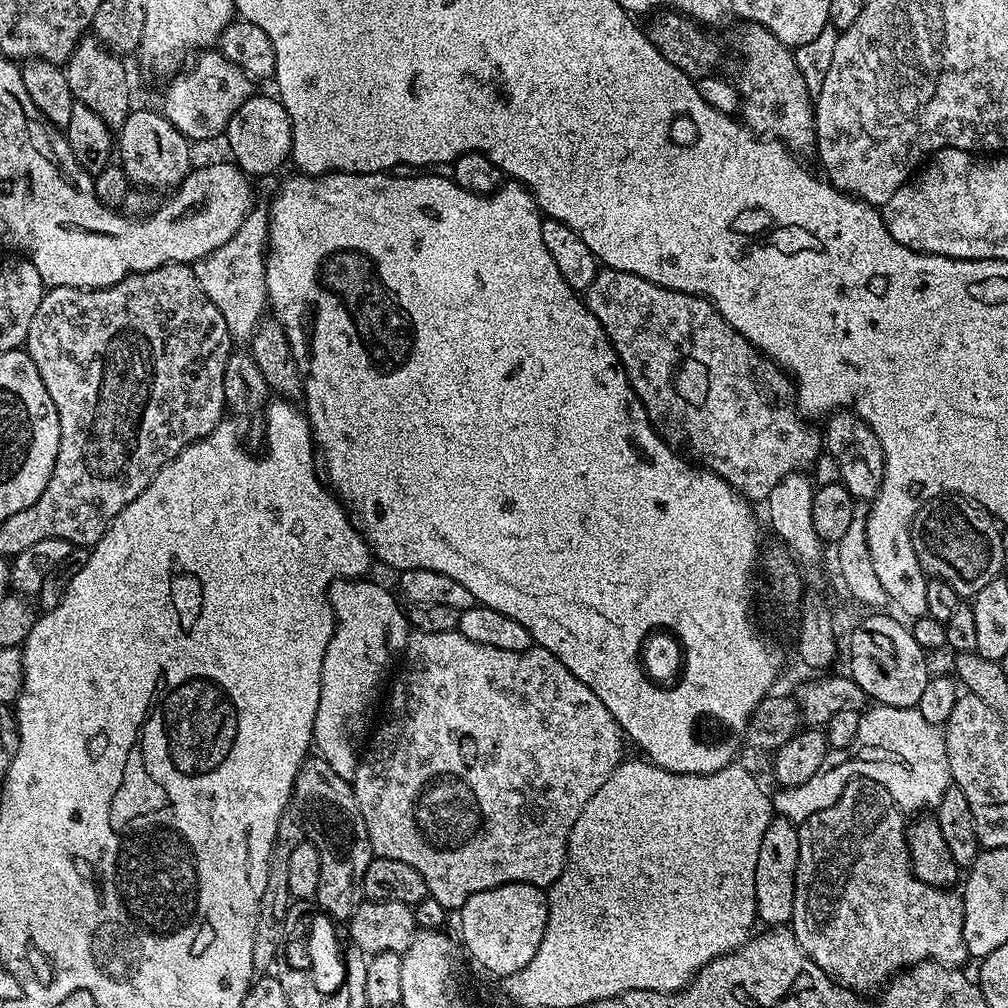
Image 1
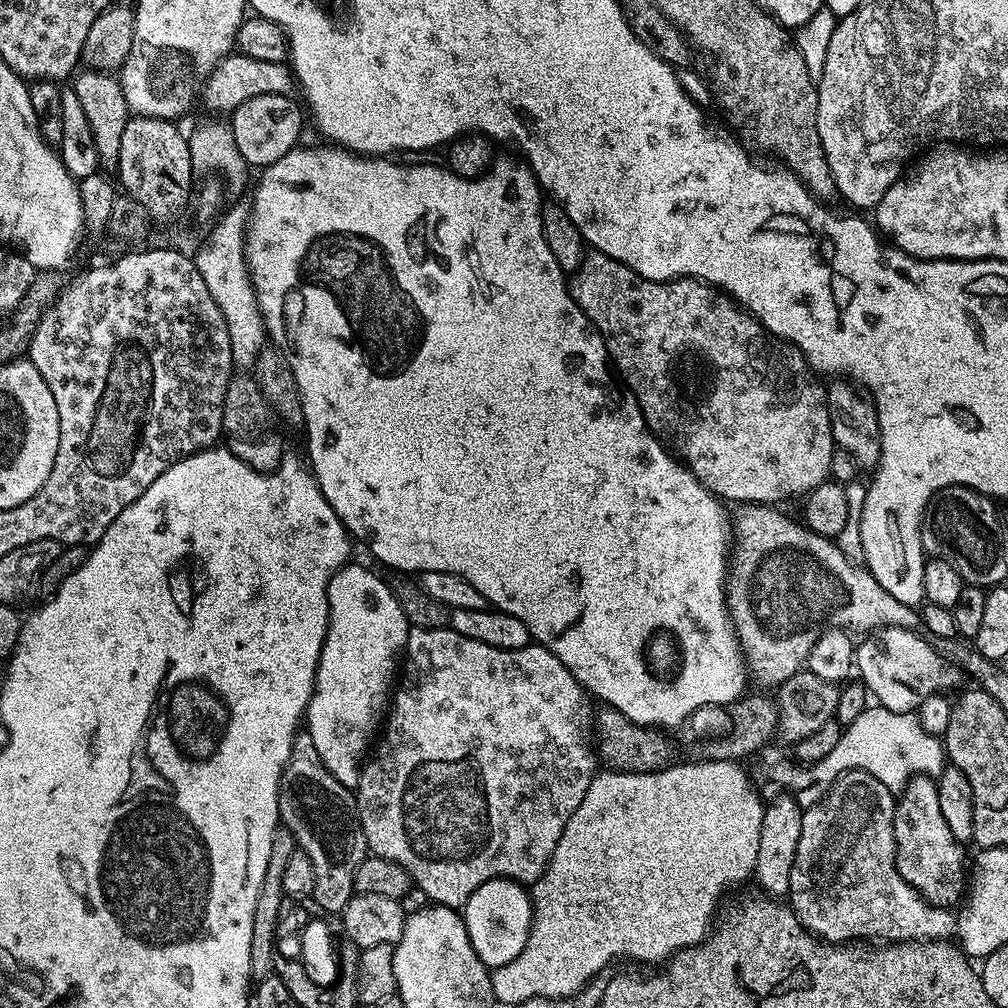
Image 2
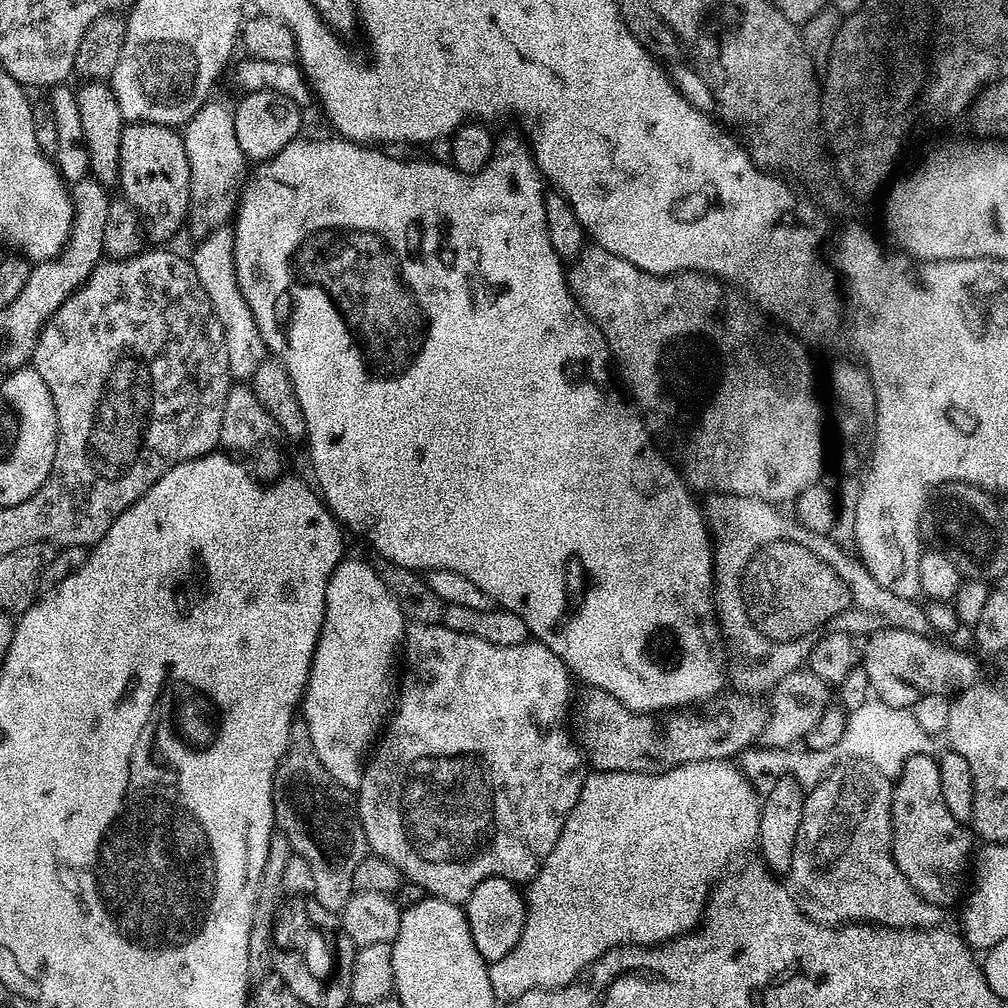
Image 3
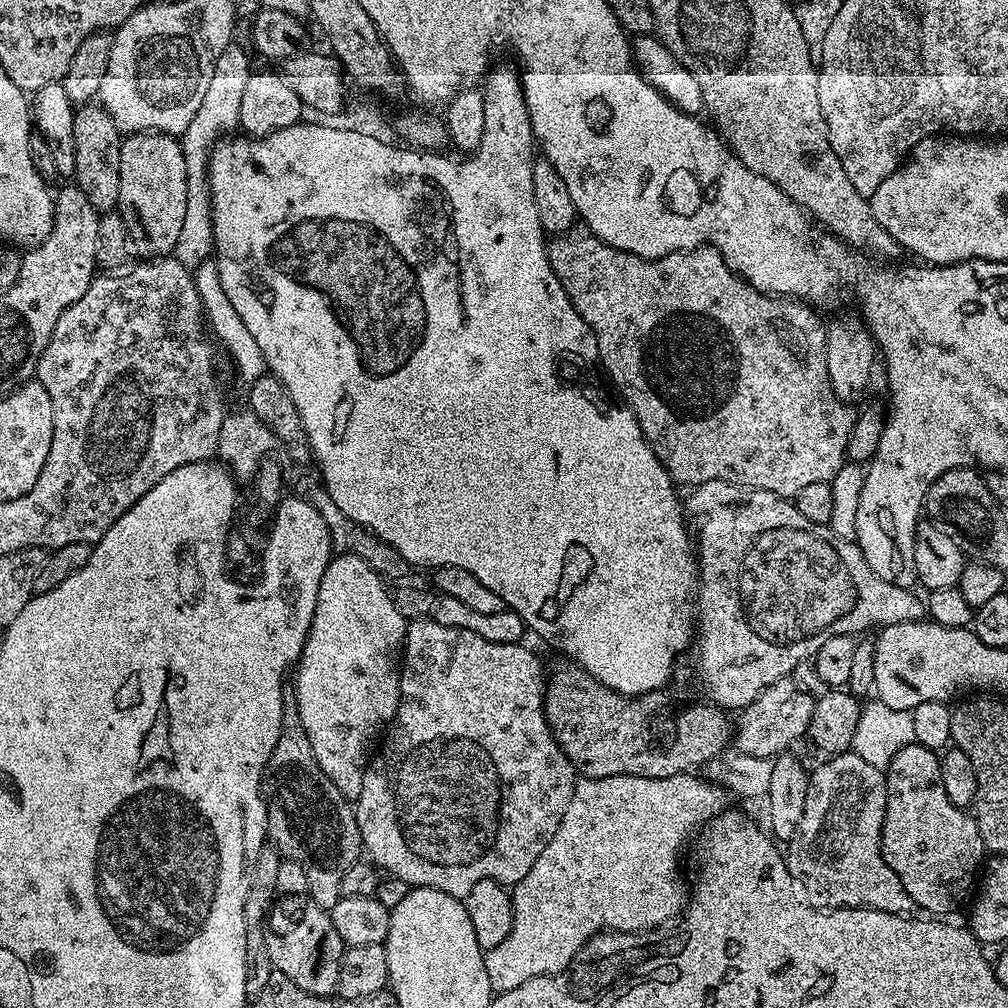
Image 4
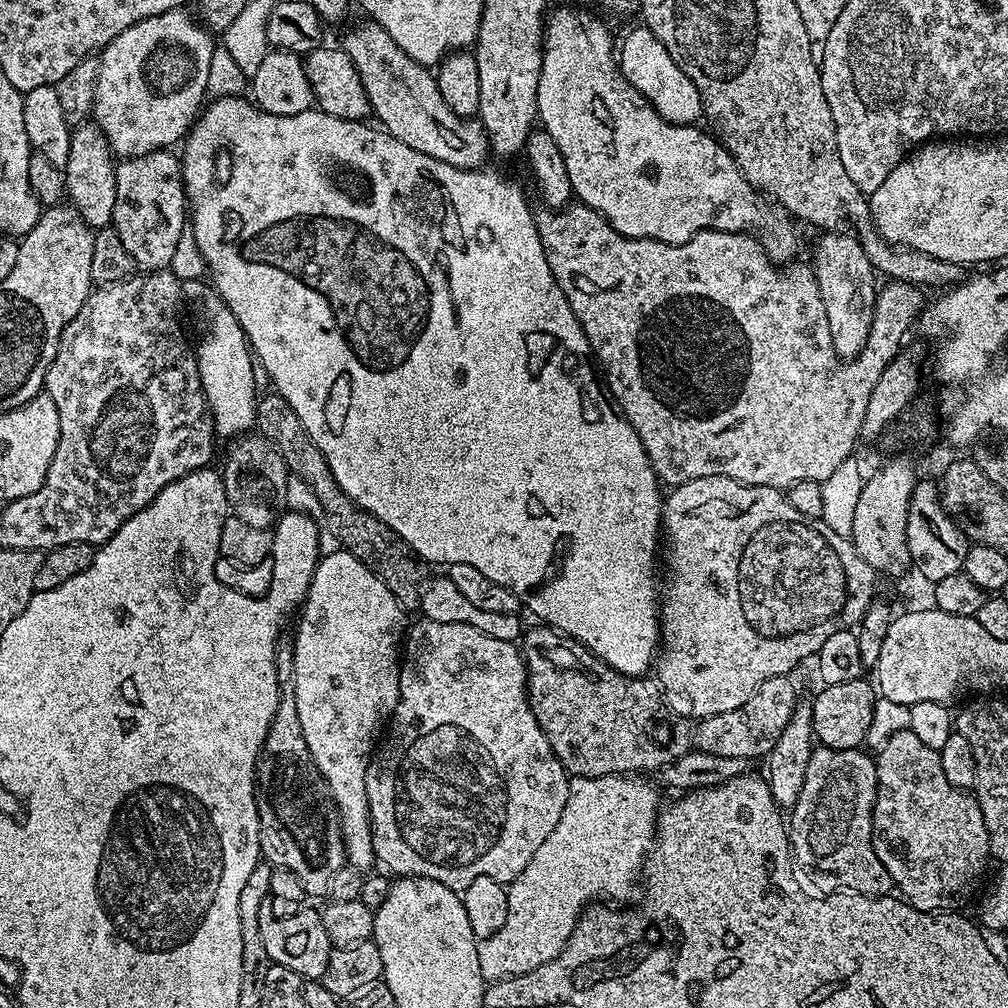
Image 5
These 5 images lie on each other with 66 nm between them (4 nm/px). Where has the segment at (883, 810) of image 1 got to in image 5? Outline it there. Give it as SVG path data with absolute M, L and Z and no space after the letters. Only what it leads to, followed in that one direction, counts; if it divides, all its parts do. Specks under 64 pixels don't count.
M823 746L813 747L810 766L806 766L806 778L802 782L802 794L790 810L788 843L795 863L808 872L821 872L824 884L836 883L837 889L857 896L887 896L894 885L886 866L874 854L872 845L872 811L876 801L876 762L867 751L860 748L834 750Z

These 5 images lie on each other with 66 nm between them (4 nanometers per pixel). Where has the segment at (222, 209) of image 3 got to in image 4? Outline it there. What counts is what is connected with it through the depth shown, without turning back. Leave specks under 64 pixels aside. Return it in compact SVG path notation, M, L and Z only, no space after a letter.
M239 43L228 44L226 50L218 56L214 64L213 77L206 89L201 109L195 114L183 135L180 137L183 146L183 157L186 161L186 213L183 218L181 233L173 255L193 272L213 255L212 201L208 188L208 162L215 144L230 128L237 129L242 108L243 92L252 73L252 66L245 50Z

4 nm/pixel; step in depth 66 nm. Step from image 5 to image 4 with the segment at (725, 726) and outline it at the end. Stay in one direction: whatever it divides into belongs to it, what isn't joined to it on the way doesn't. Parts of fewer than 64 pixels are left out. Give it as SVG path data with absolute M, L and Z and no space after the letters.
M785 678L766 686L754 702L750 702L739 713L740 721L734 724L735 751L754 754L754 758L775 758L789 751L799 736L803 737L810 726L816 700L804 688L795 684L795 679Z

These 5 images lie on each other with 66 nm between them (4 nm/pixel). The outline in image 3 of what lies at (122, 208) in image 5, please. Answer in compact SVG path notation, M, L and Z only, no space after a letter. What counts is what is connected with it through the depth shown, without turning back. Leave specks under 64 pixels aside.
M167 124L124 125L120 147L120 179L123 199L135 209L142 221L143 231L160 246L176 231L185 227L188 219L188 195L190 194L190 169L186 160L183 135Z

